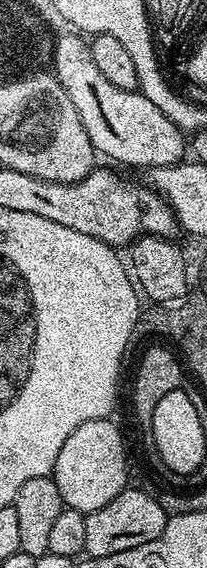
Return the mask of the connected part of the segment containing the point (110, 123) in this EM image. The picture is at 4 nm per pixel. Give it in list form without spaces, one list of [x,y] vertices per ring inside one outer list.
[[[66,30],[66,33],[64,33],[62,37],[59,35],[57,39],[53,41],[52,60],[54,60],[54,65],[52,65],[52,71],[54,75],[57,76],[60,86],[64,86],[64,90],[68,90],[68,98],[72,98],[72,106],[76,106],[76,114],[80,114],[80,122],[84,122],[84,130],[88,130],[88,138],[92,142],[95,153],[102,155],[103,152],[108,159],[115,160],[115,162],[110,161],[115,165],[127,164],[130,168],[142,168],[141,170],[159,168],[160,166],[172,166],[173,164],[179,163],[179,161],[185,157],[182,155],[184,155],[185,152],[187,155],[188,152],[187,141],[186,144],[182,141],[182,136],[184,137],[183,129],[176,127],[165,114],[160,110],[156,110],[155,104],[148,98],[144,98],[141,92],[137,90],[129,92],[128,90],[120,90],[120,86],[112,86],[112,82],[108,82],[108,78],[104,78],[104,74],[100,74],[100,70],[96,70],[96,62],[92,62],[92,58],[90,57],[90,44],[81,39],[85,40],[77,31]]]

